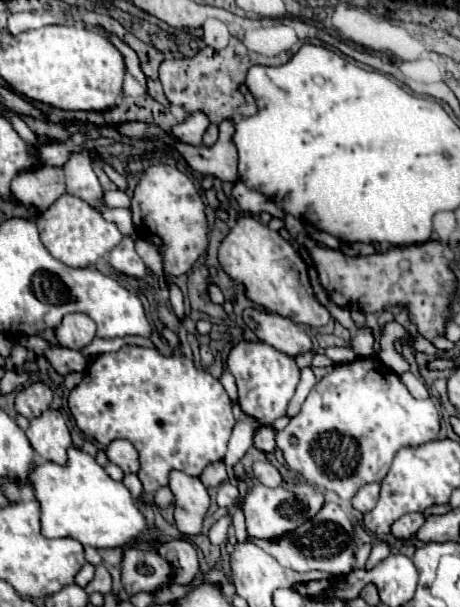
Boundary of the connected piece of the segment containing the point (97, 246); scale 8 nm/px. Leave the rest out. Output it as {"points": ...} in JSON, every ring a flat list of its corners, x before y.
{"points":[[62,195,60,199,56,199,50,205,50,209,44,215,40,215,38,231,50,255,74,269,94,265,100,257,104,257,122,241,122,233,114,223,106,221,94,207,90,207,86,201,74,195]]}

